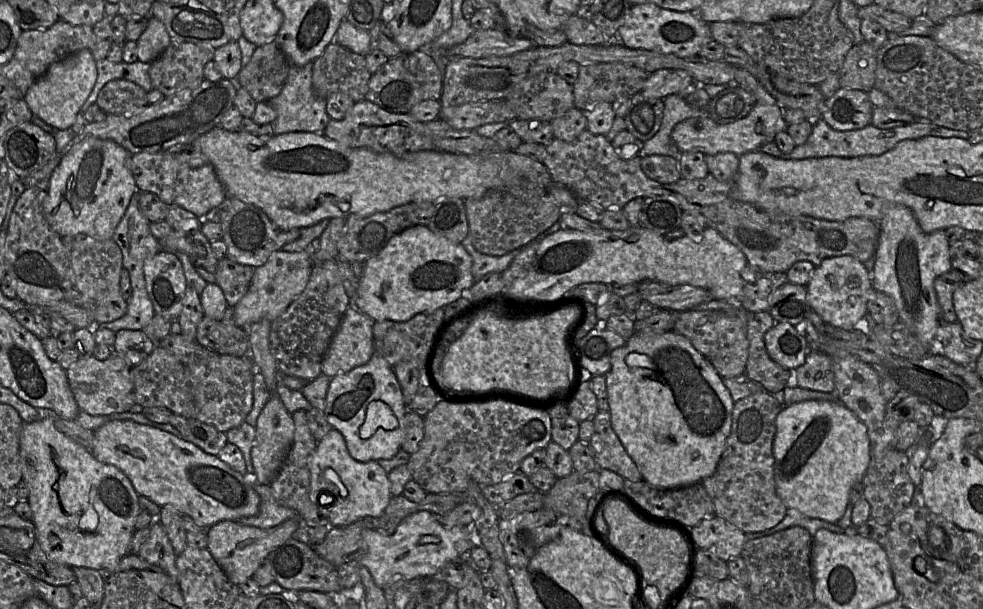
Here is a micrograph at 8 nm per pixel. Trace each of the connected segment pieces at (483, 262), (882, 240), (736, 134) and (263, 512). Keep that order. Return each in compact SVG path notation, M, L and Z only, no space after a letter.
M468 236L461 242L464 249L472 257L471 272L475 282L489 273L503 273L519 254L522 248L515 249L503 256L490 256L479 252Z
M902 205L889 206L877 222L879 240L873 257L873 288L887 294L894 302L899 322L904 323L928 348L941 322L941 308L934 289L935 279L951 268L949 244L944 230L924 232L913 212Z
M738 67L735 69L734 80L738 86L754 95L756 104L752 110L746 117L728 124L719 124L709 116L691 117L679 122L673 128L671 138L682 153L701 152L704 155L715 155L730 152L740 156L758 151L763 144L772 142L777 133L786 131L788 123L782 116L782 108L751 73Z
M255 482L254 489L260 497L259 511L254 516L238 519L241 524L262 529L270 529L281 525L289 519L298 517L293 509L277 503L269 485Z

